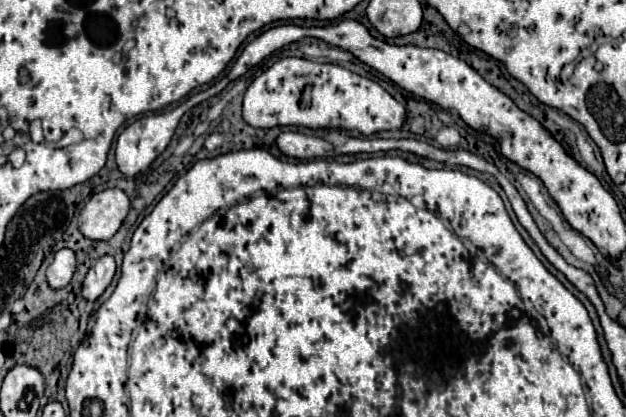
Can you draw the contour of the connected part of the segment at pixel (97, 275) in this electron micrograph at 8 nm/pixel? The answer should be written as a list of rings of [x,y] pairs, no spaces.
[[[101,256],[91,268],[89,268],[89,272],[87,272],[87,276],[85,276],[85,282],[83,282],[83,296],[87,298],[87,300],[97,300],[103,292],[105,292],[105,288],[111,284],[111,280],[113,280],[113,276],[115,276],[115,260],[113,260],[113,256]]]

